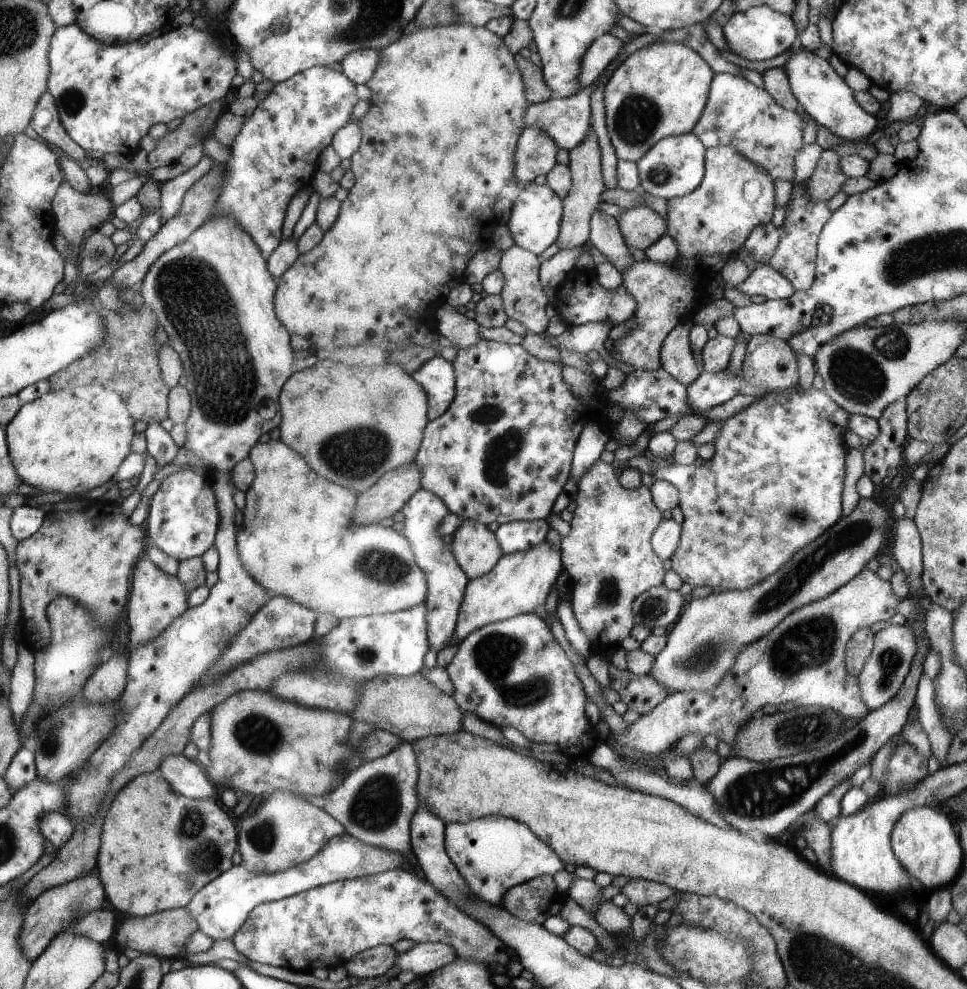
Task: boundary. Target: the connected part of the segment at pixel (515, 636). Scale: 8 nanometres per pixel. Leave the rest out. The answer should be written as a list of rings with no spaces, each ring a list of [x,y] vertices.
[[[534,611],[515,615],[513,618],[497,621],[496,623],[489,623],[483,627],[476,628],[475,631],[457,643],[457,652],[455,652],[455,655],[451,658],[451,662],[449,662],[444,669],[447,671],[453,683],[454,691],[452,692],[452,696],[456,699],[456,703],[461,710],[473,713],[477,718],[482,718],[500,730],[510,729],[519,731],[521,734],[524,734],[525,738],[528,738],[530,742],[533,742],[534,746],[557,748],[563,752],[565,756],[569,757],[569,744],[590,744],[593,746],[600,738],[600,734],[591,732],[589,720],[585,718],[583,706],[585,706],[586,694],[583,694],[583,690],[581,690],[581,682],[579,682],[579,678],[577,678],[575,672],[573,672],[573,665],[569,662],[567,656],[565,656],[565,651],[561,648],[561,645],[558,644],[555,637],[551,635],[544,620],[534,613]]]

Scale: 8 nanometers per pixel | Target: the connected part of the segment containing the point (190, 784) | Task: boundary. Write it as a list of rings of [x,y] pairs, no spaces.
[[[167,755],[162,758],[157,770],[168,781],[171,787],[178,793],[194,799],[208,799],[211,795],[215,798],[219,796],[219,789],[208,778],[203,767],[197,762],[179,755]]]

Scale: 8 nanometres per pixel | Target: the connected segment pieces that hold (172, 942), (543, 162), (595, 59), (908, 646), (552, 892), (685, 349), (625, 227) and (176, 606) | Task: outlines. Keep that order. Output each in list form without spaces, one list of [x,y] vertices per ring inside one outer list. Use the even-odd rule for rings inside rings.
[[[185,907],[153,912],[149,916],[121,918],[113,944],[119,951],[137,950],[141,955],[153,955],[159,960],[181,958],[189,934],[197,930],[197,923]]]
[[[524,127],[513,153],[513,170],[510,180],[531,182],[536,176],[546,174],[557,163],[558,146],[553,139],[537,127]]]
[[[609,33],[599,35],[593,40],[579,62],[577,91],[589,88],[590,82],[603,72],[621,48],[622,42]]]
[[[887,623],[874,634],[872,649],[865,659],[860,673],[856,676],[860,686],[860,696],[866,704],[867,710],[872,711],[879,708],[900,690],[901,683],[911,671],[916,652],[917,636],[907,624],[892,625]]]
[[[539,875],[518,885],[509,887],[501,897],[502,907],[514,917],[526,923],[535,923],[538,925],[546,918],[557,915],[565,900],[565,896],[556,889],[552,876],[549,875]]]
[[[688,320],[677,323],[668,332],[660,348],[660,367],[685,386],[692,383],[699,374],[691,355],[691,345],[688,343],[688,332],[692,325]]]
[[[637,205],[623,212],[618,229],[627,248],[644,250],[667,231],[667,222],[647,205]]]
[[[142,556],[133,571],[132,590],[129,591],[129,602],[126,604],[129,632],[125,636],[129,649],[136,649],[155,639],[173,619],[187,610],[187,600],[188,593],[176,575],[165,574],[148,557]]]

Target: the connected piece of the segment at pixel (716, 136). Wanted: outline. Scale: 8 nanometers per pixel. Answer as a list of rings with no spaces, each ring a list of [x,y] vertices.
[[[729,73],[713,75],[704,112],[692,133],[705,148],[733,145],[749,162],[758,165],[775,180],[793,180],[793,156],[801,146],[801,128],[797,111],[785,109],[765,89],[744,77]]]

